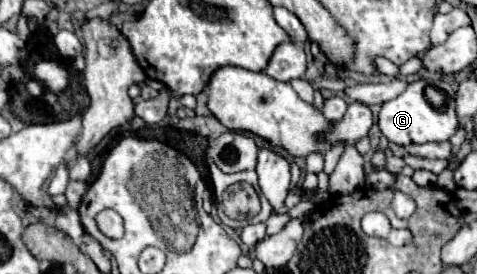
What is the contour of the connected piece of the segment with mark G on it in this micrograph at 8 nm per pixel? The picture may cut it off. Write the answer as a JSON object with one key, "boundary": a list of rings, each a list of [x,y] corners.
{"boundary":[[[414,81],[408,83],[408,87],[394,99],[382,103],[382,111],[378,115],[378,125],[380,131],[388,137],[388,141],[398,143],[398,145],[406,145],[410,141],[414,143],[428,143],[428,141],[448,141],[448,137],[456,131],[458,127],[458,117],[454,111],[454,91],[450,85],[444,85],[444,99],[446,105],[442,109],[436,109],[428,103],[424,89],[426,89],[426,81]]]}

